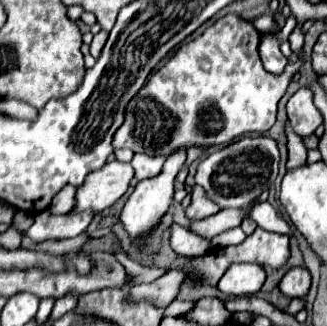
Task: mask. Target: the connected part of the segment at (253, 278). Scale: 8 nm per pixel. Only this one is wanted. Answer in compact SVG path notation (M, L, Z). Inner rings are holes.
M255 263L231 265L219 281L219 291L231 297L255 295L265 283L265 269Z

